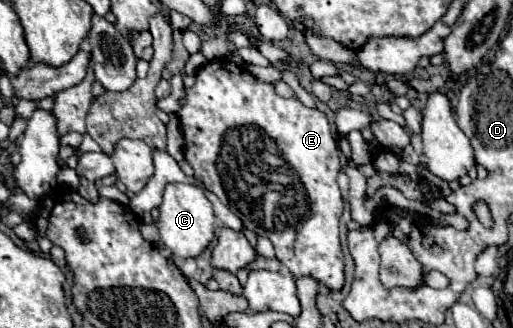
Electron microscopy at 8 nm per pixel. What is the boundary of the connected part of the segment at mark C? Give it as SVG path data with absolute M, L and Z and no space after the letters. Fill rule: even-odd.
M170 183L164 189L164 201L160 205L158 217L160 237L164 245L180 257L196 257L204 251L204 247L216 235L216 219L212 213L212 205L204 195L204 189L192 183Z

